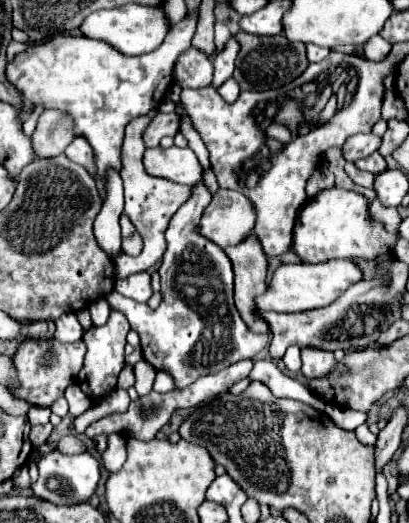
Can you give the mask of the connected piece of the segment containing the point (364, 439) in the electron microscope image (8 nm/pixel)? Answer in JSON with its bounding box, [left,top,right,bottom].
[354,423,377,445]

